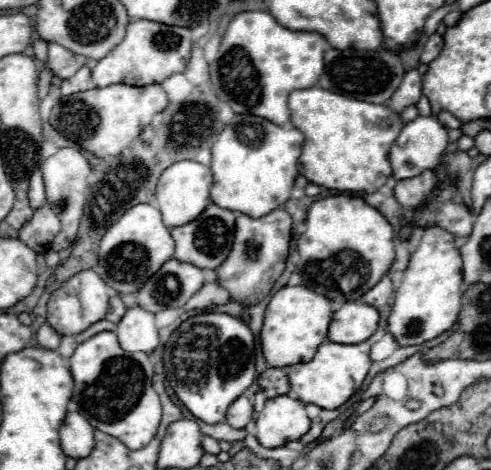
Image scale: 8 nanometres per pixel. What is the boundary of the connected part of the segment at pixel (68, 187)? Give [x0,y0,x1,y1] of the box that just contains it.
[42,147,90,249]

